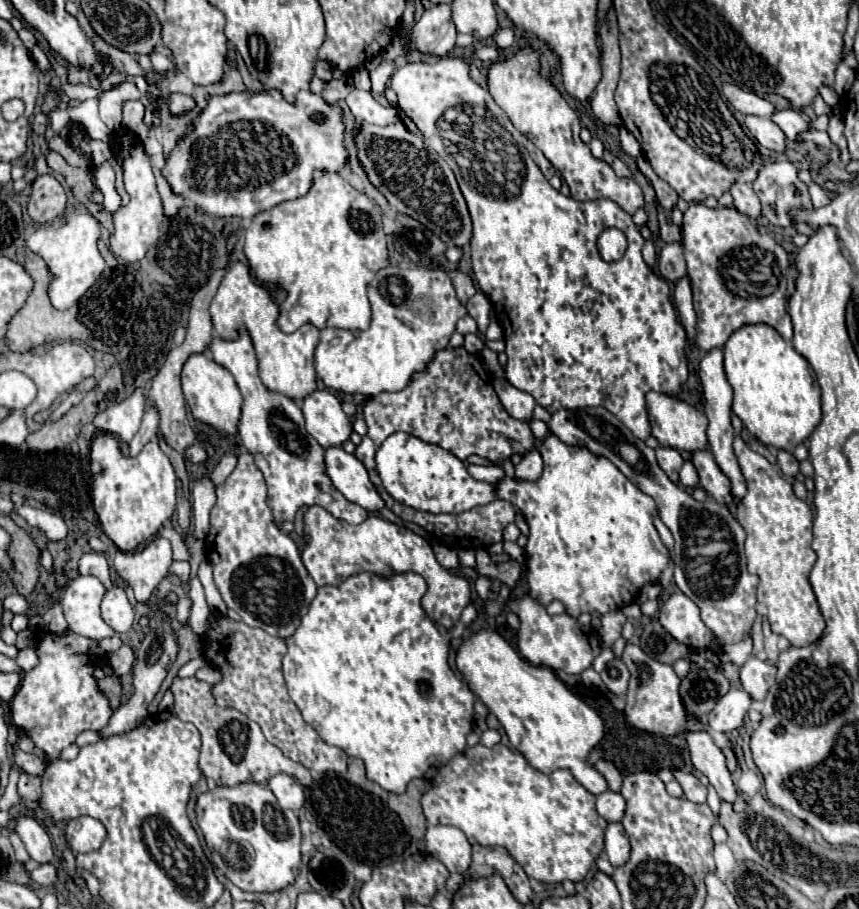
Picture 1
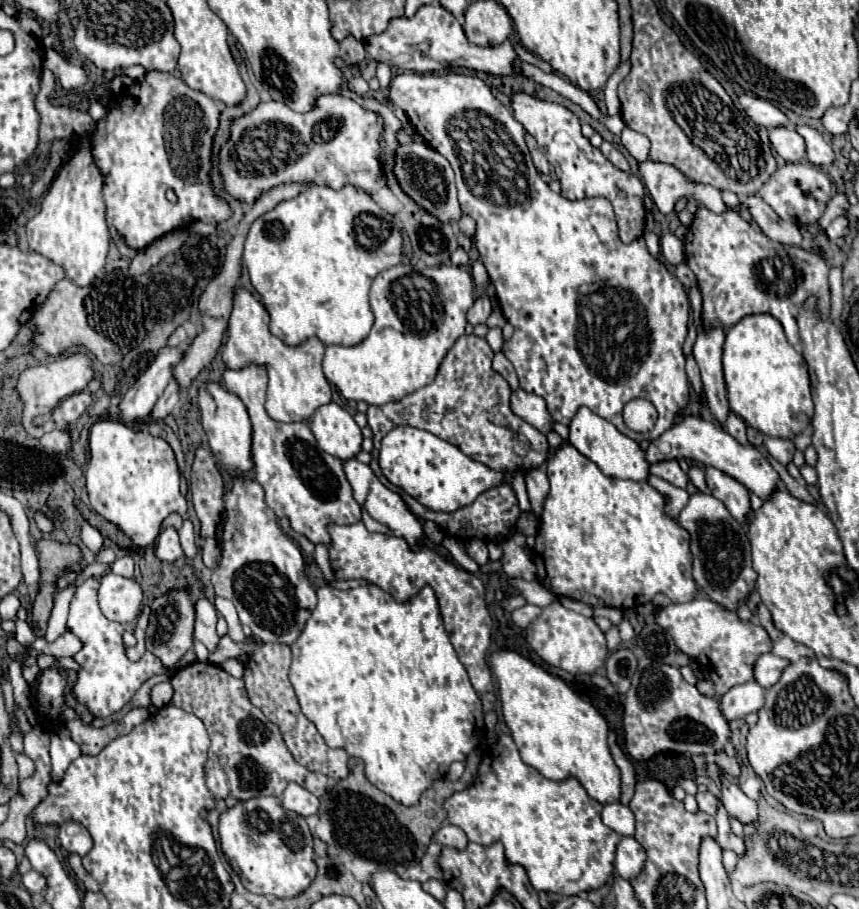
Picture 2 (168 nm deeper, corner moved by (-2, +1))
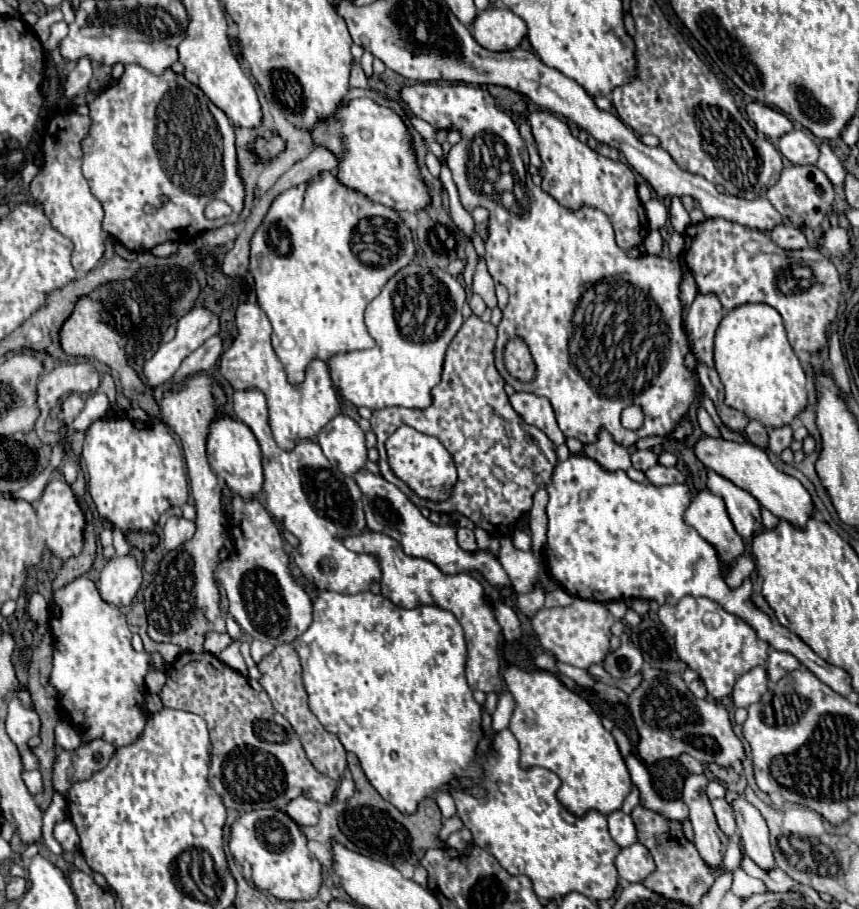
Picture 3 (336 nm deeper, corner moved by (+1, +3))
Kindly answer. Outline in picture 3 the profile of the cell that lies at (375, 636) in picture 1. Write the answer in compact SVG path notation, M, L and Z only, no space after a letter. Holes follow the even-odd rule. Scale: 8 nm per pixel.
M320 591L320 595L314 599L314 621L306 633L302 633L296 641L292 641L292 647L296 649L300 663L302 663L302 683L308 693L310 711L318 717L318 721L324 725L324 729L328 733L334 733L340 737L340 743L344 745L346 751L354 753L360 759L360 765L362 765L368 781L372 783L372 787L386 801L390 801L396 809L400 809L402 813L414 813L420 799L430 797L432 791L438 787L448 791L450 789L448 783L452 779L458 779L464 775L468 775L474 781L474 789L470 789L468 793L476 793L476 795L482 793L480 789L476 789L476 785L480 783L480 769L476 765L476 748L483 736L482 725L480 725L482 723L482 719L480 719L482 707L474 701L472 689L466 683L466 677L464 677L464 661L466 661L464 631L450 611L440 609L438 605L420 605L416 609L402 609L402 607L396 607L390 599L386 599L382 595L374 595L370 591L356 593L356 595Z

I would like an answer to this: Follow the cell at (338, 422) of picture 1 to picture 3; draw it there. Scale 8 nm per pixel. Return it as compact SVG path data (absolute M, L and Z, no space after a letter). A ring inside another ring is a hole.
M342 413L318 433L318 445L330 463L336 465L344 475L354 475L356 471L364 469L368 459L364 431L352 417Z

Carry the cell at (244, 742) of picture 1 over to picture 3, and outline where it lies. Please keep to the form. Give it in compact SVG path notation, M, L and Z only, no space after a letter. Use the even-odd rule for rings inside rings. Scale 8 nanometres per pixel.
M212 653L178 655L178 659L166 671L166 683L160 691L160 699L166 707L196 713L206 721L210 731L210 743L212 743L212 763L210 763L208 779L228 809L236 809L238 813L244 813L248 809L264 809L264 807L284 809L284 805L298 795L312 797L318 803L332 803L338 783L318 773L312 767L312 763L304 757L304 749L292 725L288 725L288 721L272 709L268 695L260 689L256 681L252 683L252 679L230 669Z

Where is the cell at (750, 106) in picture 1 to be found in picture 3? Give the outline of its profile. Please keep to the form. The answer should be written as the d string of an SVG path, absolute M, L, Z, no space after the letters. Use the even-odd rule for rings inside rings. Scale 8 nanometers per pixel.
M756 101L748 103L746 113L748 113L748 119L756 125L756 129L770 139L778 139L780 135L792 131L792 121L784 113L772 107L766 107L762 103L756 103Z

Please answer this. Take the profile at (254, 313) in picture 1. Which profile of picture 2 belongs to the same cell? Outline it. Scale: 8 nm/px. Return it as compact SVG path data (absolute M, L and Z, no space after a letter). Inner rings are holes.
M243 287L235 289L233 313L229 319L227 335L229 337L221 355L227 369L237 371L247 365L263 365L267 369L269 389L265 409L269 417L275 419L277 423L295 423L295 421L307 423L321 405L331 403L333 391L321 369L325 345L317 337L313 337L299 347L287 347L279 337L275 337L269 331L269 313L265 311L263 303L257 301Z

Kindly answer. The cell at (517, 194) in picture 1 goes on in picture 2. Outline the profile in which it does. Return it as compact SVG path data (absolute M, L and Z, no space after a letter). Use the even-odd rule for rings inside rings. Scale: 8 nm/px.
M401 73L397 77L393 77L391 85L389 85L389 97L393 101L395 107L401 107L411 125L415 127L415 131L435 149L439 151L443 157L447 157L447 161L451 163L453 171L455 171L455 183L457 183L457 191L459 191L459 203L461 203L461 209L463 213L467 213L469 217L475 219L477 223L477 233L475 233L475 245L479 249L479 255L485 263L485 269L495 285L495 293L497 293L497 299L499 299L499 305L503 309L503 315L505 319L513 325L513 337L509 341L503 343L503 353L505 357L513 363L515 367L515 373L519 377L519 383L521 383L521 389L527 391L527 393L533 393L533 395L541 395L545 401L547 401L547 409L551 413L551 417L557 421L557 423L563 423L563 425L569 425L571 419L575 417L577 409L579 407L587 407L591 409L593 413L597 413L599 417L611 421L623 435L631 437L633 441L643 441L643 439L657 439L663 431L667 431L673 423L675 423L675 417L679 415L681 409L687 407L687 401L689 401L689 381L687 381L687 375L685 375L685 357L683 357L683 341L687 337L687 323L689 323L689 299L687 299L687 293L685 293L685 285L681 281L681 277L677 273L671 273L667 269L667 265L663 265L659 259L653 259L645 247L645 239L639 237L635 239L633 243L625 245L621 243L619 235L617 235L617 223L615 223L615 213L613 213L613 207L607 199L601 199L601 197L591 197L591 199L583 199L583 201L569 201L565 197L561 197L559 193L553 193L549 189L549 185L545 181L541 181L533 161L531 161L531 155L529 155L529 149L525 145L525 129L521 123L517 123L511 115L511 111L499 103L499 99L491 93L491 89L475 75L461 75L461 73L447 73L447 75L439 75L439 73ZM519 193L529 193L529 197L525 201L519 203ZM613 337L615 337L615 373L613 373ZM631 399L647 399L655 405L657 413L659 413L659 421L655 423L655 427L649 431L649 433L635 433L631 429L627 429L627 425L623 425L623 419L621 419L621 411L623 411L623 405Z

